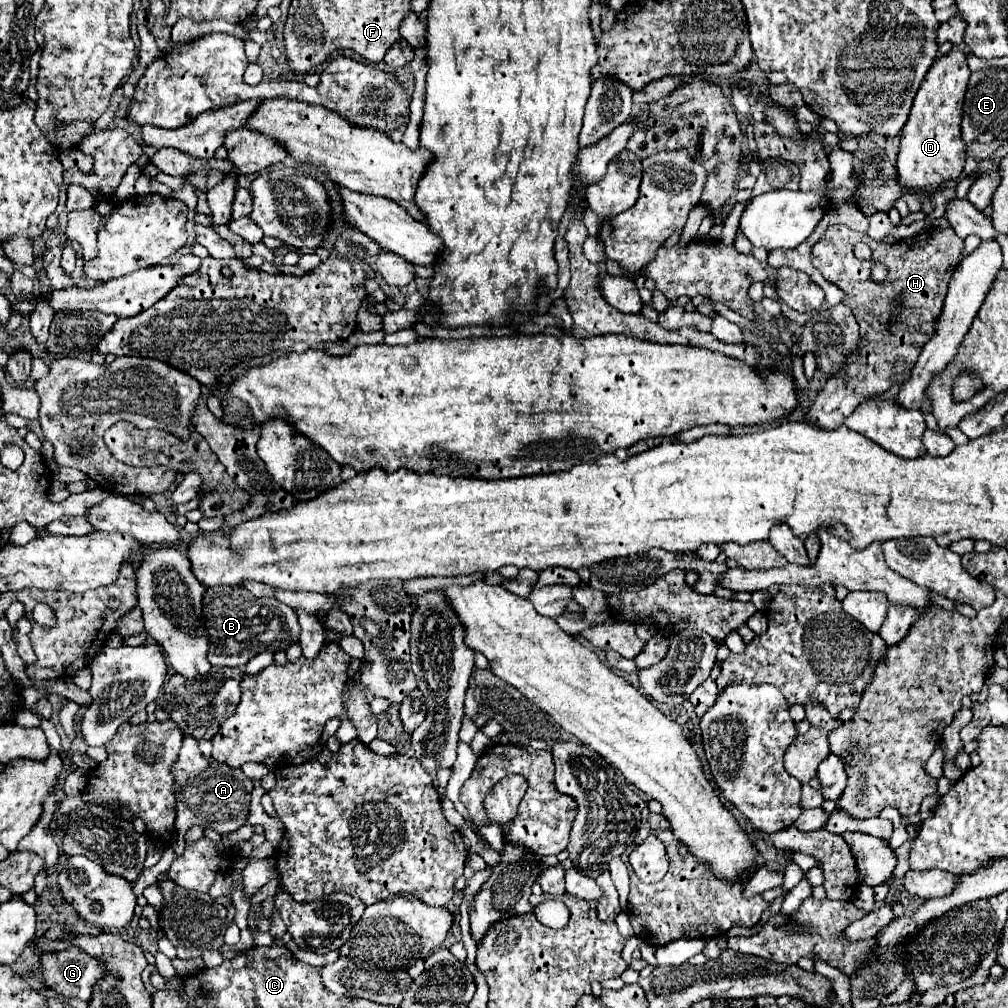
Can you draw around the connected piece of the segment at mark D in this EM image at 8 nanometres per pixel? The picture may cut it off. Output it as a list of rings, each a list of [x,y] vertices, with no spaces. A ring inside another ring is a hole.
[[[958,48],[936,58],[936,62],[930,66],[920,90],[914,96],[910,118],[900,134],[896,168],[906,188],[936,190],[946,180],[960,176],[966,160],[966,144],[960,136],[960,120],[970,74],[972,72],[966,64],[966,54]]]

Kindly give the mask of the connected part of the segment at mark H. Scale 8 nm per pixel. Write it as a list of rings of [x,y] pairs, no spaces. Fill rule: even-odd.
[[[828,226],[820,242],[812,246],[812,264],[828,282],[846,292],[844,304],[852,308],[860,324],[862,342],[858,352],[846,358],[844,370],[826,382],[824,390],[812,402],[806,420],[820,428],[838,428],[860,402],[886,392],[896,382],[908,380],[922,346],[936,332],[946,288],[960,264],[962,252],[964,240],[958,238],[952,228],[928,228],[914,238],[882,244],[846,226]],[[858,242],[870,246],[870,260],[856,258],[854,246]],[[872,262],[880,262],[888,268],[884,282],[874,282],[870,278]]]

